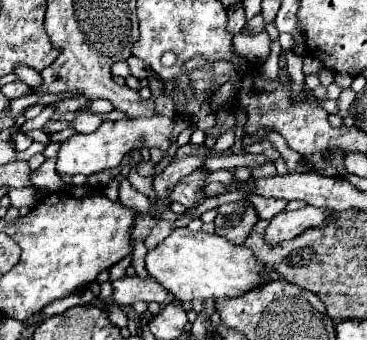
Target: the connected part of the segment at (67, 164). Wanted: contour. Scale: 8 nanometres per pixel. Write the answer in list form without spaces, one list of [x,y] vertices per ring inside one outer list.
[[[154,116],[154,118],[130,118],[130,120],[116,120],[116,122],[104,122],[96,132],[90,134],[74,134],[66,142],[62,142],[58,150],[58,162],[56,172],[64,176],[76,176],[76,174],[96,174],[108,168],[116,168],[124,154],[128,154],[132,148],[140,148],[146,142],[146,148],[170,148],[170,134],[174,130],[174,118],[170,116]]]

